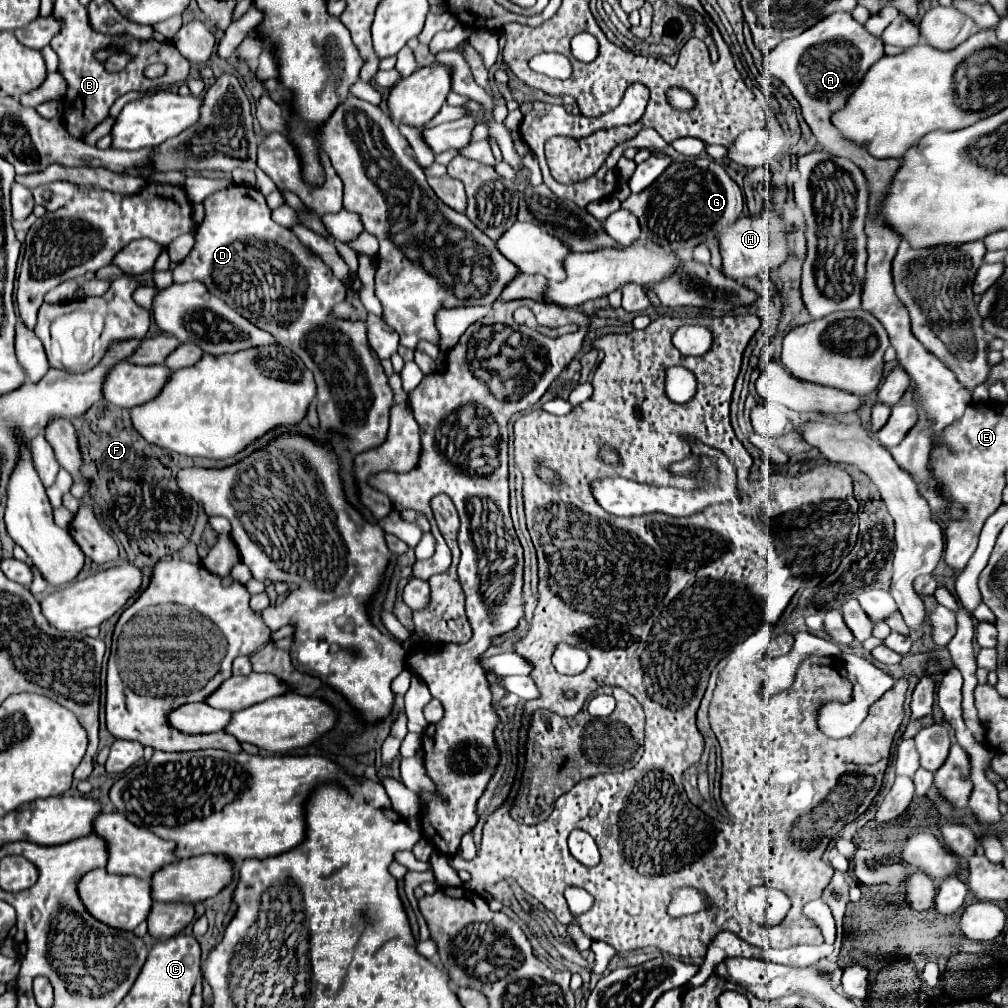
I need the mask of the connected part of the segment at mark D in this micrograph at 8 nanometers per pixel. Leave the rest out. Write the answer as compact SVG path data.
M230 184L228 188L210 194L204 200L206 216L202 226L196 232L196 246L184 260L184 264L172 270L176 284L200 280L214 296L220 296L230 308L240 312L246 320L258 328L270 332L282 346L288 346L300 360L312 370L318 384L316 404L320 426L324 432L342 434L346 440L346 450L356 456L370 448L378 448L388 434L388 416L394 404L394 392L388 384L388 376L382 370L382 364L372 352L366 340L366 324L362 320L348 320L332 316L336 302L346 298L342 282L332 274L332 270L308 250L292 230L278 226L272 220L272 210L266 204L266 198L254 188L244 184Z

